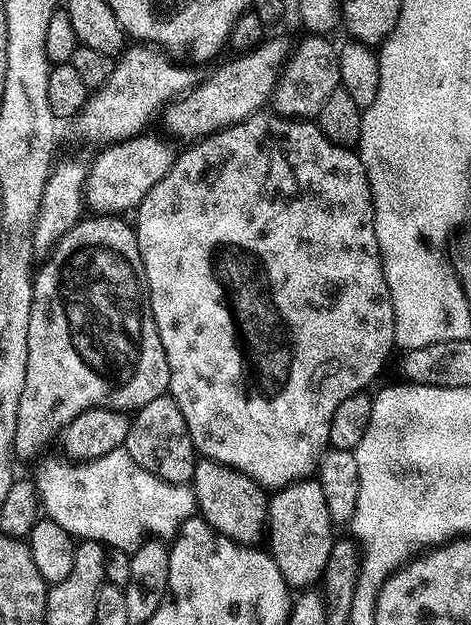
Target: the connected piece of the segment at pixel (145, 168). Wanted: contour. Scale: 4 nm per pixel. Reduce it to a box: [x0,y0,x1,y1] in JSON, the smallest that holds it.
[86,134,174,214]

